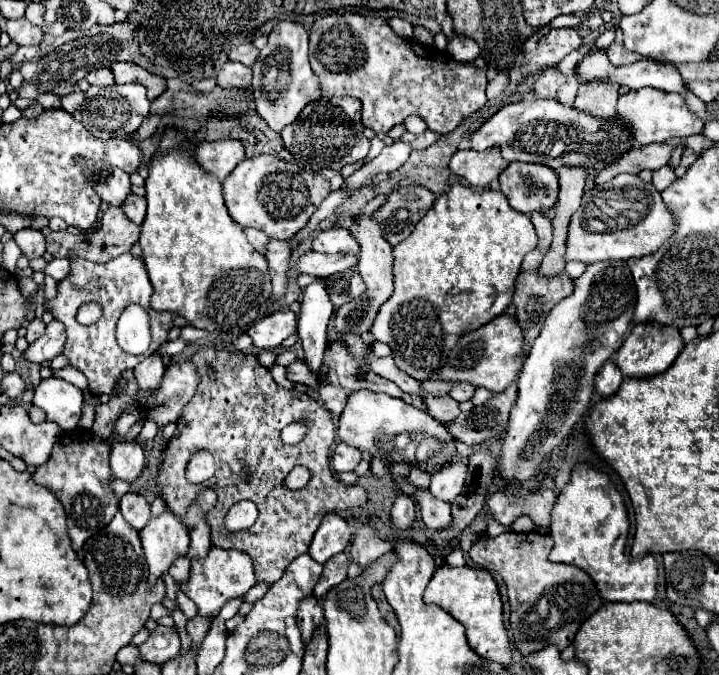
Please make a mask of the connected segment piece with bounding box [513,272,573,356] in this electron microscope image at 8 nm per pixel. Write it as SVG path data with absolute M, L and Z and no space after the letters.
M521 272L517 276L513 304L517 308L517 324L523 328L525 336L525 356L529 354L531 344L541 332L545 316L571 292L573 282L565 272L561 276L555 276L553 280L541 280L537 272Z

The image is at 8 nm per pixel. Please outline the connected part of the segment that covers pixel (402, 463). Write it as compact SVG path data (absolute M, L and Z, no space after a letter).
M369 390L349 396L347 406L339 418L339 438L347 446L381 458L395 478L405 478L411 468L425 468L427 472L435 474L457 456L455 438L441 420L403 402L401 398L375 394Z

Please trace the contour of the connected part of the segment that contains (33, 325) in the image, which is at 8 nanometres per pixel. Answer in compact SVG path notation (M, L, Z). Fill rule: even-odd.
M33 318L31 322L29 322L29 326L27 326L27 334L25 334L25 338L27 338L27 342L31 344L33 340L37 340L41 334L45 332L45 322L43 322L43 318Z

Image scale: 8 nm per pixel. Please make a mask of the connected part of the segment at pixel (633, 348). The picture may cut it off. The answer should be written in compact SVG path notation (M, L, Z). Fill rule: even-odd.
M635 324L625 338L625 344L619 348L617 356L613 358L615 366L627 378L651 378L663 374L679 356L685 342L677 328L669 328L663 324Z

